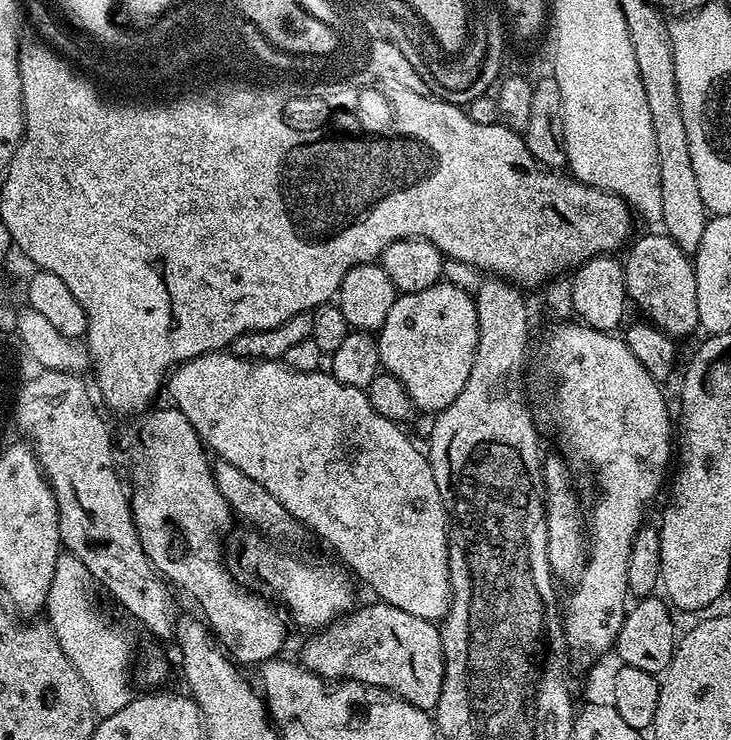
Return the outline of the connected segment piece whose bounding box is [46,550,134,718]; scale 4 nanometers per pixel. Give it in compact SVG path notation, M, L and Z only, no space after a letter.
M61 551L54 566L54 582L50 582L46 622L52 627L54 638L58 638L62 654L70 658L70 666L78 670L82 682L88 687L97 717L103 718L118 714L118 710L122 710L122 706L134 698L134 684L130 679L134 656L132 660L131 638L96 609L88 584L90 585L90 577L86 566L82 566L74 554Z

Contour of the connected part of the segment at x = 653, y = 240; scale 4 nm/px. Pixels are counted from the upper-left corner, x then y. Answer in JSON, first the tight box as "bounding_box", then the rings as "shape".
{"bounding_box":[622,231,700,338],"shape":[[[659,231],[657,232],[652,232],[649,236],[638,237],[639,235],[637,235],[631,241],[631,244],[633,243],[632,249],[630,249],[631,244],[627,249],[627,252],[629,251],[628,257],[623,257],[622,263],[624,265],[628,299],[634,305],[634,308],[637,308],[644,315],[641,317],[647,323],[656,325],[656,327],[662,329],[668,336],[681,338],[680,336],[688,336],[692,331],[697,331],[700,328],[700,323],[698,322],[696,270],[689,253],[683,252],[668,235],[661,234]]]}

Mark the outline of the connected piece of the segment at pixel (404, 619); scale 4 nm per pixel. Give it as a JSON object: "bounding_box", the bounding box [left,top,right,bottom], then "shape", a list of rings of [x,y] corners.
{"bounding_box":[302,602,444,710],"shape":[[[383,602],[371,603],[372,604],[366,605],[365,608],[357,607],[355,610],[347,613],[343,618],[335,621],[331,626],[309,635],[312,637],[304,644],[304,657],[302,657],[304,667],[316,676],[321,676],[326,682],[356,680],[359,684],[369,684],[375,688],[384,688],[388,692],[393,692],[394,695],[401,696],[406,702],[410,702],[419,708],[425,710],[435,709],[438,698],[444,693],[444,655],[442,654],[442,638],[440,637],[439,627],[431,620],[423,620],[414,614],[406,614],[406,610],[398,610],[394,606]]]}

